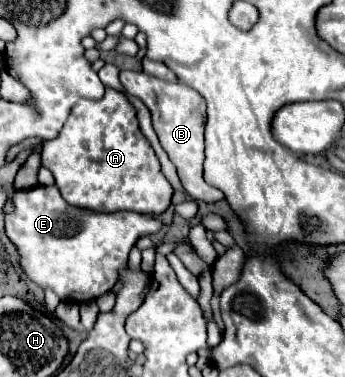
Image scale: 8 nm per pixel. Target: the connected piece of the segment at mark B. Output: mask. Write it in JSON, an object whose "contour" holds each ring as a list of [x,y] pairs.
{"contour":[[[120,71],[120,83],[124,85],[128,95],[136,95],[144,101],[144,105],[152,113],[152,125],[160,139],[160,145],[168,153],[170,161],[176,165],[178,177],[184,189],[200,201],[214,203],[220,201],[220,189],[208,185],[202,177],[202,163],[204,163],[204,125],[206,125],[206,101],[200,93],[190,89],[184,83],[166,83],[144,71]]]}

